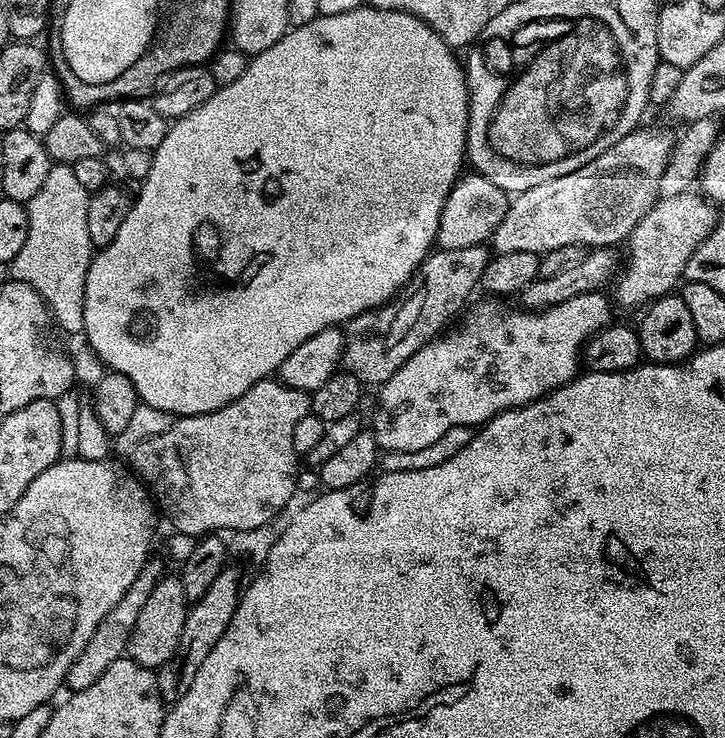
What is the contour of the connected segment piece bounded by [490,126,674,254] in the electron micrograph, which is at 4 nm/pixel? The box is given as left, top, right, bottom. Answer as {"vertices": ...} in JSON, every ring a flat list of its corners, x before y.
{"vertices":[[637,127,636,131,626,134,610,150,598,154,586,166,574,170,570,174,562,174,562,178,554,178,554,182,542,182,542,186,534,186,530,190,511,197,505,217,494,230,490,244,496,252,514,254,514,250,530,250,541,254,550,250,558,250,558,246,583,244,589,249,607,248,627,241,628,235,646,218,646,214,660,199,660,183,663,171,666,170,671,156,674,136,664,128]]}

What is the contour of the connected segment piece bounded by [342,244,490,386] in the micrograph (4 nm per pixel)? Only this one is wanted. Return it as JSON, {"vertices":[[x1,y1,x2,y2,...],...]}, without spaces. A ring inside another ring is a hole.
{"vertices":[[484,244,461,249,440,248,429,254,420,270,408,281,408,296,399,297,400,305,393,310,392,316,387,307,381,306,348,321,343,329,343,371,354,374,364,386,387,382,423,344,435,340,457,319,456,311,473,299,472,291,477,291,489,259,490,252]]}

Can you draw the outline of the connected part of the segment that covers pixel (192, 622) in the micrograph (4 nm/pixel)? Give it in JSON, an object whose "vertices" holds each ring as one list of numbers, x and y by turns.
{"vertices":[[224,567,218,574,218,578,210,582,206,594,202,594,200,599,189,607,186,626,182,626,182,638,178,638,178,650,174,650,174,654,162,667,155,669,158,694,163,698,165,705,177,704,182,694,190,690,191,684,194,683,194,674,198,674,206,654,214,650,214,642,218,642,218,638,226,634,226,626,230,626,230,618,234,618,234,610,240,601,242,580,240,584,240,572,232,567]]}

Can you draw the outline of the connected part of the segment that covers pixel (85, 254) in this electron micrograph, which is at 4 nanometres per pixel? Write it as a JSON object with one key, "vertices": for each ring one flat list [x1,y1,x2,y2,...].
{"vertices":[[53,163,42,190,26,205,28,233,22,250,10,265,11,279,26,282,44,299,51,319,60,323,64,334,84,331,84,295,86,274,94,255,89,227,86,226,90,191,78,182,71,164]]}

